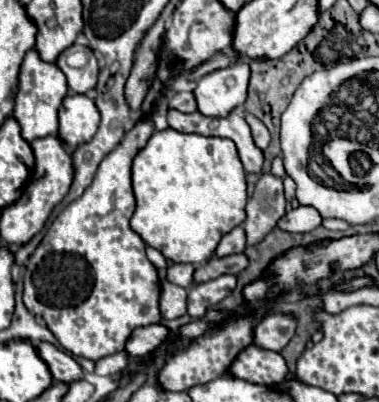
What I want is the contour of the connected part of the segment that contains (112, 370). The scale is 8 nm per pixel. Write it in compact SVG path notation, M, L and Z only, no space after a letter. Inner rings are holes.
M115 352L113 356L105 356L105 358L95 362L95 374L113 376L113 374L121 372L127 364L129 364L129 360L127 360L125 352Z

